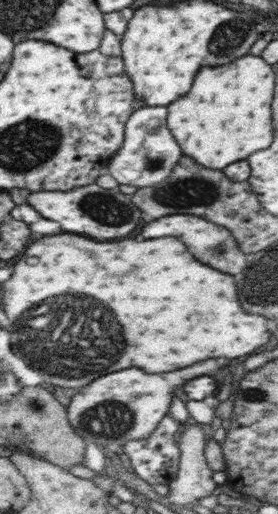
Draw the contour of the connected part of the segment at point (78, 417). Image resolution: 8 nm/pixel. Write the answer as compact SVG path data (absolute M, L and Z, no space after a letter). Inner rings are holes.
M206 360L198 362L198 366L188 366L166 374L146 374L140 368L106 374L106 378L98 378L98 382L90 382L86 390L74 394L66 406L66 414L76 436L80 436L84 444L88 442L96 444L98 448L106 448L106 444L126 446L130 440L148 440L154 432L154 426L160 424L158 420L168 412L174 390L186 380L208 374L214 368L216 362Z

